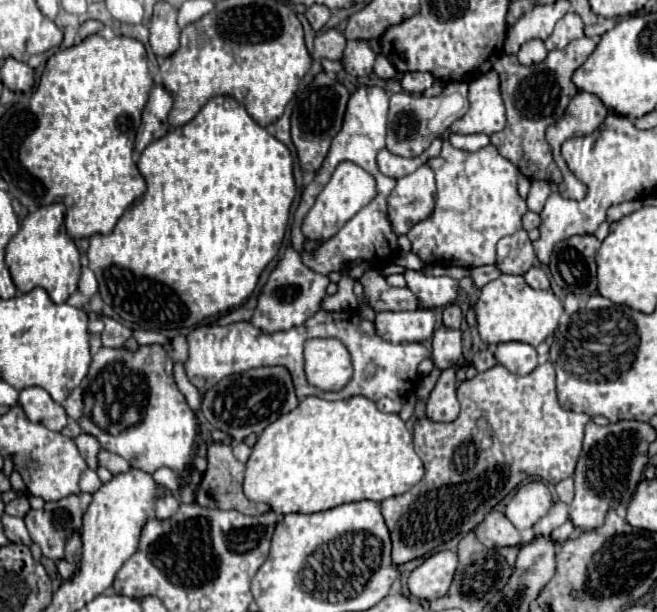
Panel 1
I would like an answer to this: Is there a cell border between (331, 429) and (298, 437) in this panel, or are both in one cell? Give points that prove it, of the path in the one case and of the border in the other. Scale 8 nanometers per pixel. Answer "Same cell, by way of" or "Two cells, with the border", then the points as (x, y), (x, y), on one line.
Same cell, by way of (303, 427)

